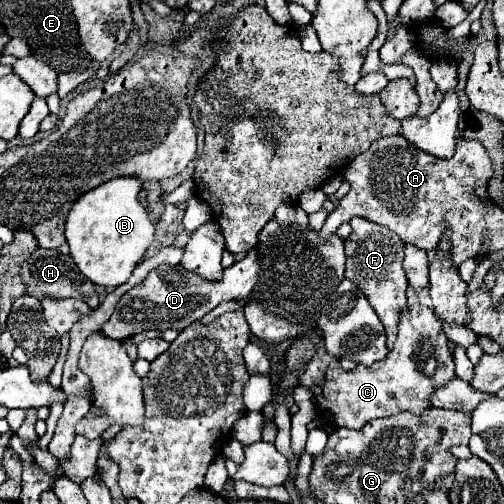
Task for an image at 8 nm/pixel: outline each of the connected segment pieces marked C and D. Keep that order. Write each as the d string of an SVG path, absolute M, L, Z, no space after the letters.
M423 305L403 311L395 349L385 359L371 367L359 365L353 371L343 371L339 362L339 358L327 352L325 345L319 345L319 351L315 351L315 357L303 369L299 383L311 389L317 413L323 421L355 431L377 417L397 415L401 411L413 415L427 413L433 407L429 399L433 391L457 377L441 321Z
M257 247L249 249L247 255L241 261L237 261L233 267L227 267L223 273L223 281L217 281L217 283L205 281L203 277L199 277L183 267L161 265L161 267L149 271L149 275L139 285L135 285L127 295L121 297L121 301L115 307L115 313L99 329L99 333L103 333L109 339L123 341L129 335L149 331L149 329L183 331L193 321L201 319L207 311L215 309L221 301L245 299L257 285L259 273L261 273L261 259L259 259Z

